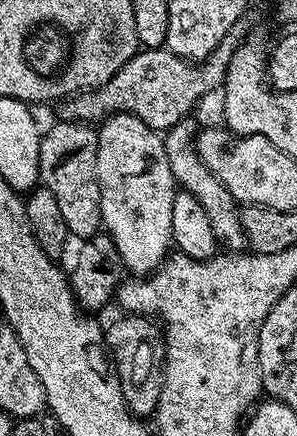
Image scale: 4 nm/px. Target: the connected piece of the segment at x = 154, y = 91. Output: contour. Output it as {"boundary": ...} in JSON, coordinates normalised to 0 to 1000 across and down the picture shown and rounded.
{"boundary":[[[771,71],[764,85],[687,140],[640,142],[609,135],[562,112],[475,112],[448,126],[374,186],[350,200],[310,209],[279,209],[202,239],[222,275],[269,278],[303,287],[350,275],[370,264],[441,259],[481,278],[515,300],[552,305],[586,291],[606,273],[640,261],[636,252],[673,232],[687,218],[741,202],[758,188],[758,170],[771,165],[771,142],[805,106],[801,73]]]}

